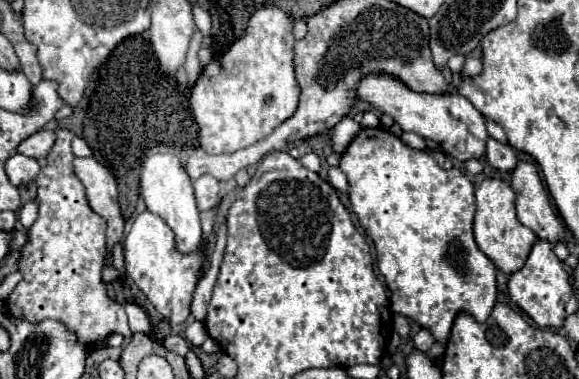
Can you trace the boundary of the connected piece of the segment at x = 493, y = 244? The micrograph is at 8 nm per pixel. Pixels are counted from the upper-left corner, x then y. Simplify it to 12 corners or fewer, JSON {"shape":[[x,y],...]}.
{"shape":[[500,179],[476,189],[474,237],[506,275],[518,271],[536,233],[516,217]]}

